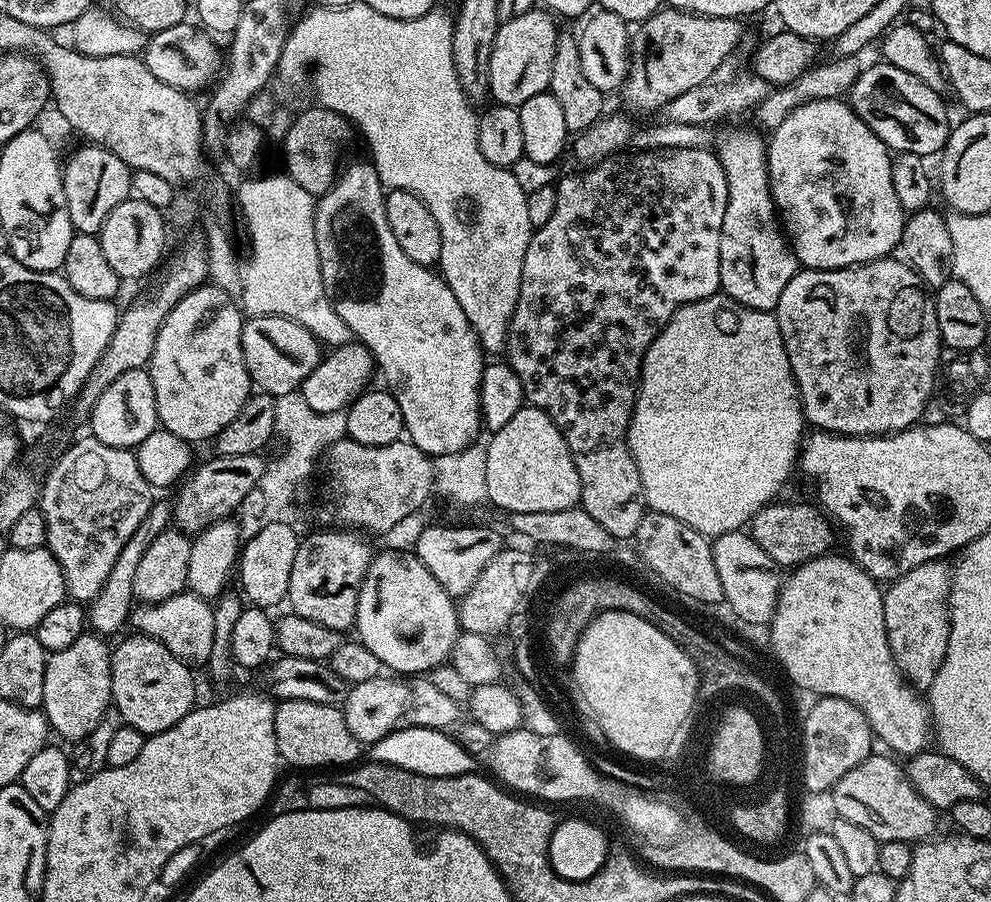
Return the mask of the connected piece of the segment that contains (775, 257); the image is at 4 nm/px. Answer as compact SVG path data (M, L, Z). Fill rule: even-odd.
M742 128L739 132L730 133L718 147L720 165L728 183L728 201L720 239L720 286L723 295L737 300L744 308L754 312L772 312L778 306L778 298L782 298L782 290L786 290L786 282L796 276L798 261L782 231L772 203L772 192L768 189L766 140L759 136L759 131L756 132L747 132Z

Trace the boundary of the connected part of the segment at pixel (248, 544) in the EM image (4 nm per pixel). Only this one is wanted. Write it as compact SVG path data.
M274 522L273 525L263 527L249 540L243 541L238 561L239 591L249 605L272 610L275 604L283 605L287 601L290 569L294 567L294 558L301 541L301 537L296 536L296 530L293 525Z

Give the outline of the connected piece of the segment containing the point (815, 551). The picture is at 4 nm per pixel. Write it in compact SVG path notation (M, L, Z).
M780 503L765 504L763 508L758 509L750 521L750 535L781 569L791 570L798 564L805 564L825 555L831 549L828 547L835 542L836 536L838 540L833 521L815 503Z

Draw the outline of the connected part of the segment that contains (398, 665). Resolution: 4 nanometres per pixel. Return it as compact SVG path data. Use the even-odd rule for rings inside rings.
M377 551L373 555L358 594L354 632L360 635L357 636L359 643L364 644L366 650L377 655L385 669L396 674L404 674L400 672L426 674L451 657L461 631L457 601L449 596L446 590L442 590L438 578L434 578L434 574L430 574L430 570L426 570L426 566L422 566L415 551Z

